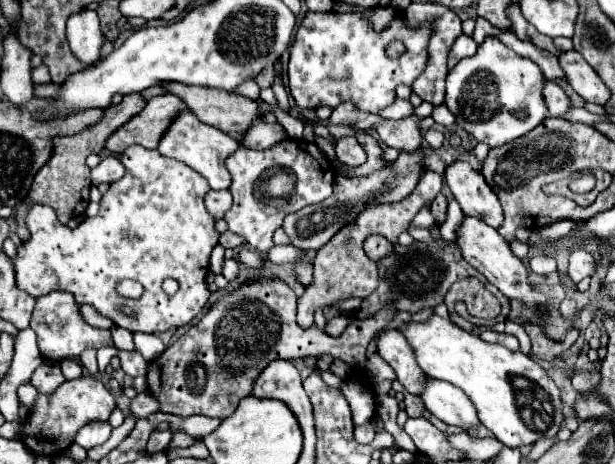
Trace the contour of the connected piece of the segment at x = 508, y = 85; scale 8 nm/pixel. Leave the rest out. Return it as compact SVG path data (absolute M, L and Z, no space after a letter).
M486 38L472 58L460 60L448 74L446 106L456 116L460 128L478 142L498 148L528 134L548 118L542 94L544 82L544 74L536 64L512 52L498 38Z

